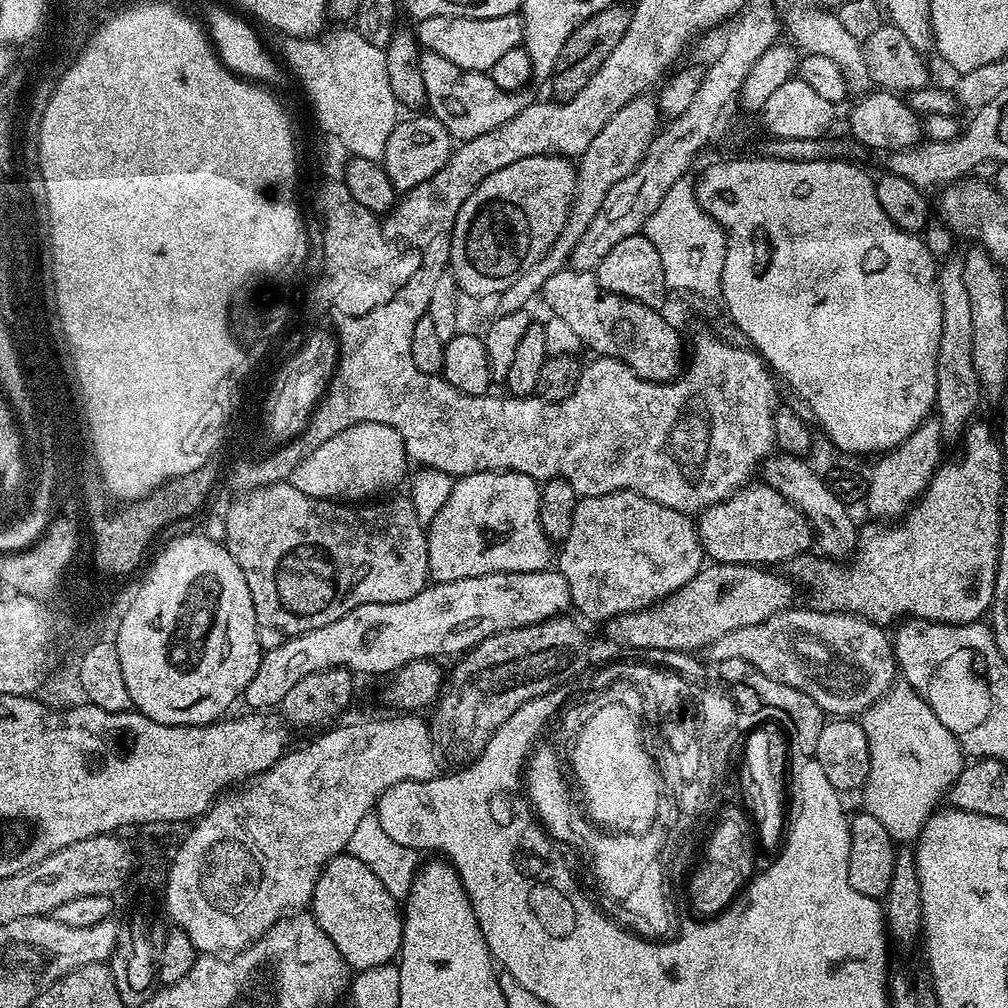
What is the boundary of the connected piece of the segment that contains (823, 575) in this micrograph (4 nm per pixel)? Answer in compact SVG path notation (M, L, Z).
M969 423L964 429L964 449L956 464L941 463L932 475L928 489L903 516L895 522L871 522L859 529L859 543L847 562L813 554L801 554L787 562L787 575L799 587L801 584L808 588L811 603L819 611L850 612L881 626L891 625L901 618L932 620L935 624L975 624L985 619L996 589L996 560L1000 557L1000 495L1006 487L1006 462L1000 453L1000 442L993 425L991 428L988 424L976 423Z

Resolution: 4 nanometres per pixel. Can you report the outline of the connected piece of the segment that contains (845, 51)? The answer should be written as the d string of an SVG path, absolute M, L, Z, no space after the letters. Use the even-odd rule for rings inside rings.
M802 2L792 3L782 14L782 24L785 33L792 36L791 41L807 55L820 53L823 57L837 63L842 70L848 88L849 95L860 97L867 95L873 89L872 79L866 67L863 43L847 33L833 11L826 11L814 6L808 6Z

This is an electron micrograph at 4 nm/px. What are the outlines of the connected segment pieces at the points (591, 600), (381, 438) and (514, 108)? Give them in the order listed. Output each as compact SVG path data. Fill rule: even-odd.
M611 492L601 496L582 496L574 510L574 526L558 552L558 571L566 578L572 608L588 620L607 622L627 612L637 612L658 604L674 594L700 573L706 553L700 544L697 525L685 513L662 506L637 492Z
M362 422L342 430L342 434L334 434L334 438L322 442L318 450L306 454L306 458L294 466L290 483L316 500L360 502L375 497L372 495L383 488L394 487L408 467L408 451L398 430L382 426L382 422Z
M425 51L422 56L422 79L426 82L426 108L431 115L446 126L453 141L463 142L470 138L478 138L478 134L486 134L490 130L498 130L502 122L510 122L514 114L518 114L528 104L533 103L531 91L507 92L494 86L488 72L471 72L454 66L454 62L446 62L442 54Z

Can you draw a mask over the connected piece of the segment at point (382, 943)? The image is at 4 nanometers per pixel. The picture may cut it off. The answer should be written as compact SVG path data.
M341 854L325 864L312 891L310 914L326 938L338 946L338 954L342 954L349 969L390 964L400 955L404 933L401 905L392 897L390 890L378 882L370 866L358 862L358 858Z

